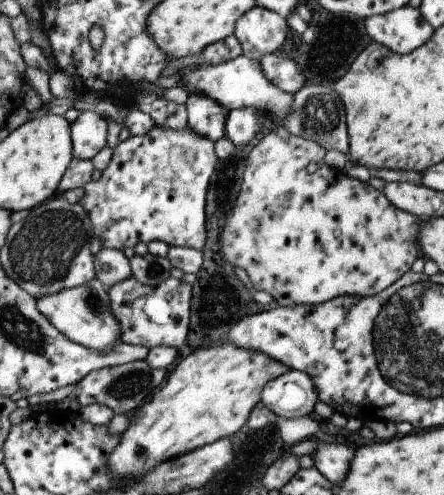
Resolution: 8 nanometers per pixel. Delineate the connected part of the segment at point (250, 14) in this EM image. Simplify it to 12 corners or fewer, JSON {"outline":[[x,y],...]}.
{"outline":[[255,5],[235,22],[241,55],[277,51],[287,30],[279,14]]}

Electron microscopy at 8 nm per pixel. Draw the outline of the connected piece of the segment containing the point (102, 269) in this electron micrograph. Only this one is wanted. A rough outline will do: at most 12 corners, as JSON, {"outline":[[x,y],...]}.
{"outline":[[101,248],[93,258],[95,277],[105,288],[130,278],[121,250]]}

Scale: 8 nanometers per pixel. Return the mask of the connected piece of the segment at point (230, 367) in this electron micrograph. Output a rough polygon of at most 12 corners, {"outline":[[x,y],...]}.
{"outline":[[194,349],[127,416],[107,472],[137,478],[233,435],[288,371]]}

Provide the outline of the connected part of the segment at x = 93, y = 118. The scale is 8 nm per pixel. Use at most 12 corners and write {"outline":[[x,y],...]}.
{"outline":[[82,111],[70,125],[72,158],[106,146],[107,124]]}

